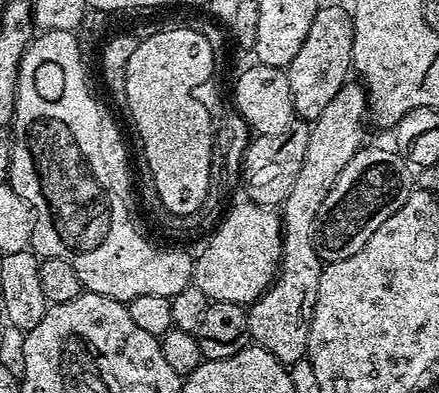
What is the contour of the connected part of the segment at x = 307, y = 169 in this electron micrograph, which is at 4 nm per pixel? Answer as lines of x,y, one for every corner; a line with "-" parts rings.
348,80
336,92
335,98
320,112
320,116
310,122
310,135
308,136
308,149
304,152
304,164
300,164
300,173
296,175
296,181
292,184
292,192
288,192
285,202
280,207
282,220
282,264
278,277
266,293
261,294
258,301
249,303
250,337
259,346
263,346
276,360
283,364
299,362
308,354
308,332
312,324
312,312
316,308
316,295
320,292
320,272
324,265
318,254
316,231
318,229
318,217
320,208
327,198
328,192
332,192
332,184
340,180
340,172
356,156
356,152
363,149
366,138
366,122
368,126
368,99
366,87
357,81

